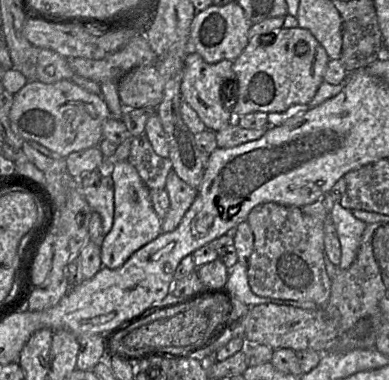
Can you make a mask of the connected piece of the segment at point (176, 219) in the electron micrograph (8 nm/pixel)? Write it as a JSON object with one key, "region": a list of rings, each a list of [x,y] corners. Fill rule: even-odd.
{"region":[[[170,171],[165,189],[169,195],[169,210],[162,220],[162,233],[175,230],[183,216],[188,211],[198,194],[198,188],[194,188],[184,182],[174,171]]]}

